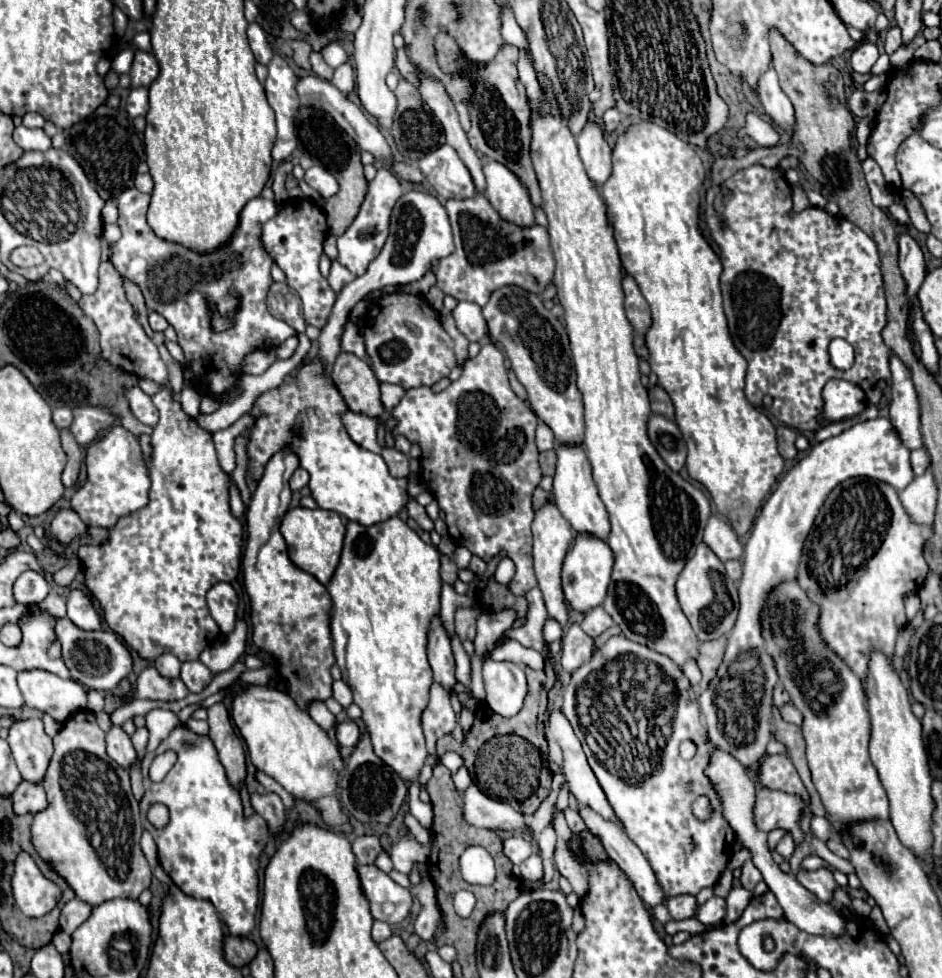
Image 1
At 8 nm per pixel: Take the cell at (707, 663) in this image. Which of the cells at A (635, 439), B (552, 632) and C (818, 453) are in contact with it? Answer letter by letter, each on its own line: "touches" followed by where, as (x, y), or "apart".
A: touches (698, 651)
B: apart
C: touches (719, 666)

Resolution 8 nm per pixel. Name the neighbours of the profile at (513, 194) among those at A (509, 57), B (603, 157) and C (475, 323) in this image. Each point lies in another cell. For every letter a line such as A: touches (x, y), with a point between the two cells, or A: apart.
A: touches (516, 177)
B: apart
C: apart

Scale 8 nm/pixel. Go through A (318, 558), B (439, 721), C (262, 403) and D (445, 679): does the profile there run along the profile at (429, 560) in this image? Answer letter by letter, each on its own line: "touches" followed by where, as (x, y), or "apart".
A: touches (340, 552)
B: touches (420, 718)
C: touches (373, 523)
D: touches (427, 641)

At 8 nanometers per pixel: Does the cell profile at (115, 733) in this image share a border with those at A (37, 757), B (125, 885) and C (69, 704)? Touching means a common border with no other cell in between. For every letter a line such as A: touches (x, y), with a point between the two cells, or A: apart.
A: apart
B: touches (112, 758)
C: apart

